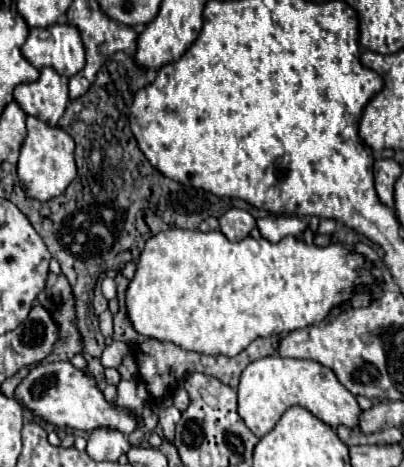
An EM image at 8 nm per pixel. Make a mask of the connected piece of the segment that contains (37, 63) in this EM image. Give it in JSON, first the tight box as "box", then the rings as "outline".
{"box":[21,24,85,78],"outline":[[[55,24],[49,32],[31,28],[27,42],[21,46],[21,54],[35,68],[51,66],[63,78],[71,78],[85,66],[81,34],[71,24]]]}

